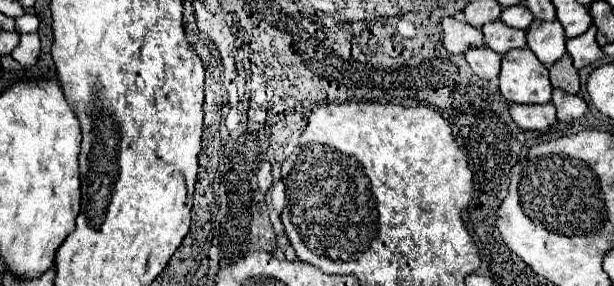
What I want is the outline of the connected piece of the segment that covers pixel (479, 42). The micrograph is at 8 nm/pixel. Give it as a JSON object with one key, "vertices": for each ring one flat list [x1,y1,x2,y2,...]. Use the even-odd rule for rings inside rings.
{"vertices":[[444,16,440,24,442,24,442,34,444,34,444,48,450,54,464,54,468,48,484,46,482,30,452,16]]}

